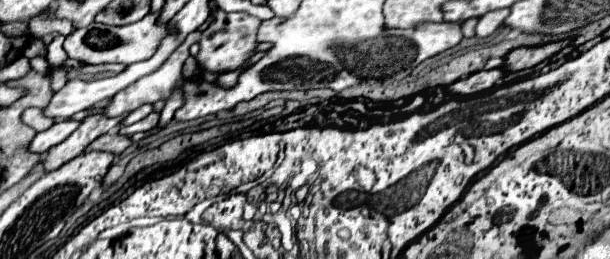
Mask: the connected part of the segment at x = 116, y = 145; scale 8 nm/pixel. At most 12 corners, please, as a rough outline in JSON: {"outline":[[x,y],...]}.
{"outline":[[106,133],[86,151],[120,155],[132,141],[124,135]]}

